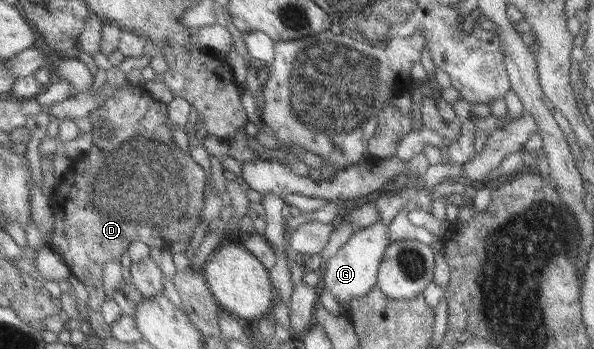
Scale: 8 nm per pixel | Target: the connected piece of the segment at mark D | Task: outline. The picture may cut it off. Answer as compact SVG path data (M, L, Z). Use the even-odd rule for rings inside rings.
M133 82L130 85L122 85L120 89L116 89L116 91L112 93L112 97L108 97L108 99L104 100L100 109L94 109L90 114L92 114L93 121L93 146L81 159L71 160L68 170L64 174L66 177L66 179L62 181L64 185L62 185L62 187L58 189L58 193L56 193L56 197L60 197L64 203L62 203L62 201L56 201L56 211L58 211L58 213L54 215L55 228L50 234L50 246L61 253L62 258L66 261L66 264L69 265L72 274L85 285L86 289L88 288L90 303L94 301L94 305L101 310L104 302L110 299L106 296L104 285L102 285L106 263L113 260L120 261L127 253L127 249L130 247L132 241L143 242L149 248L164 250L164 243L185 243L194 235L196 221L198 221L198 213L200 213L200 209L203 209L202 187L204 187L204 171L194 163L194 159L192 159L190 154L186 154L174 142L174 135L172 134L172 130L170 130L170 124L168 124L168 104L154 99L141 83L136 84ZM102 123L110 123L110 125L114 127L114 131L116 132L114 132L112 138L104 138L104 136L102 136L102 128L100 128L102 127Z

